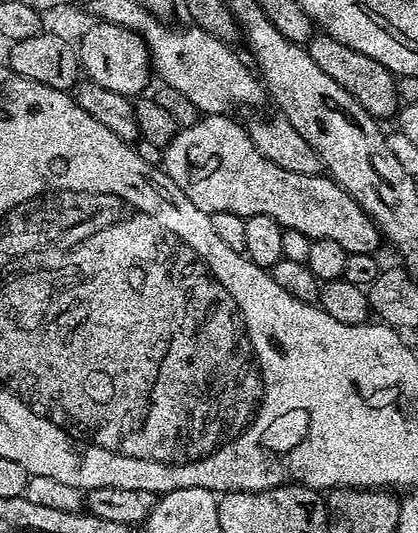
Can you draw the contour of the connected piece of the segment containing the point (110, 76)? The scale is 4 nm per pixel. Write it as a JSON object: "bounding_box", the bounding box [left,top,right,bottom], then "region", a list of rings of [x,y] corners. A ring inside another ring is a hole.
{"bounding_box":[77,20,151,99],"region":[[[99,20],[89,26],[77,50],[81,72],[100,87],[129,99],[137,98],[151,88],[150,52],[141,35],[134,33],[128,27],[120,27],[114,23]]]}

